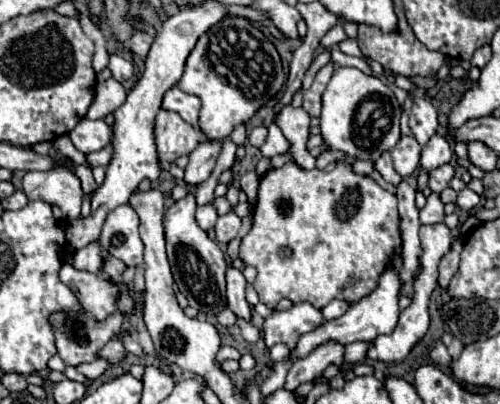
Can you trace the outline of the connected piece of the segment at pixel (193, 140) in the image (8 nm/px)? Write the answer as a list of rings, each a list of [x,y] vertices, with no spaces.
[[[161,109],[155,119],[155,145],[161,161],[173,163],[181,155],[189,155],[201,137],[199,133],[187,125],[177,113]]]

